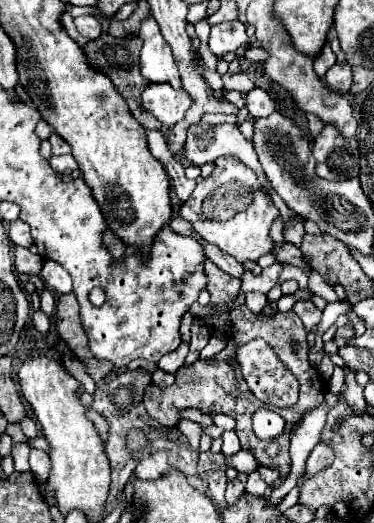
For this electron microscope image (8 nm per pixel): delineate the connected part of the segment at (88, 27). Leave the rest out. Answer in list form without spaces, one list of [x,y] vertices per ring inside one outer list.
[[[78,16],[78,18],[74,18],[74,24],[76,24],[76,30],[86,40],[96,40],[100,36],[100,32],[102,32],[102,26],[94,16]]]

